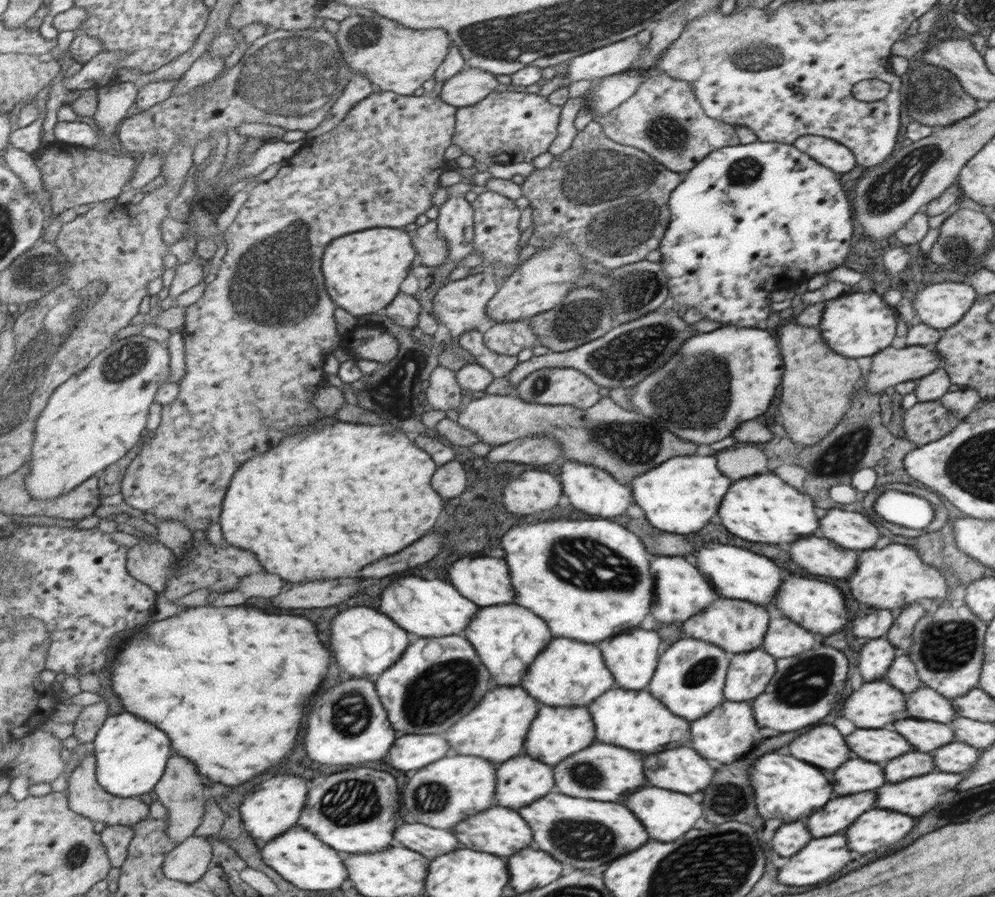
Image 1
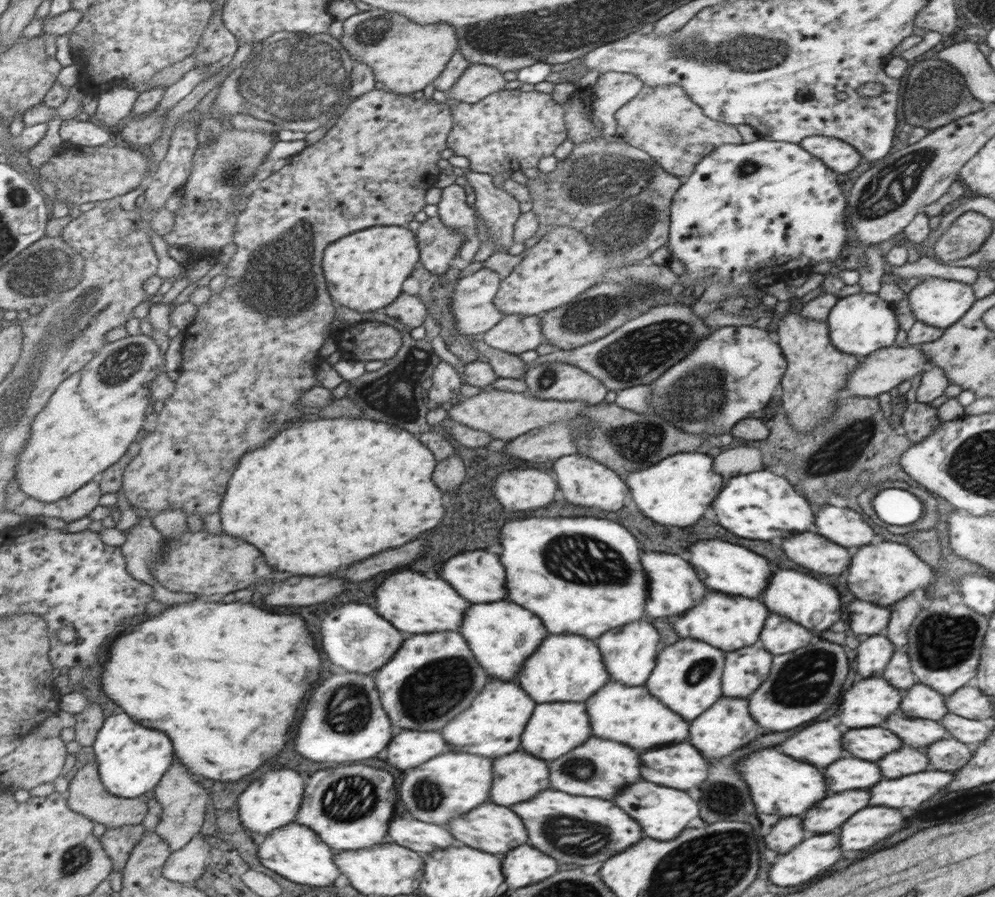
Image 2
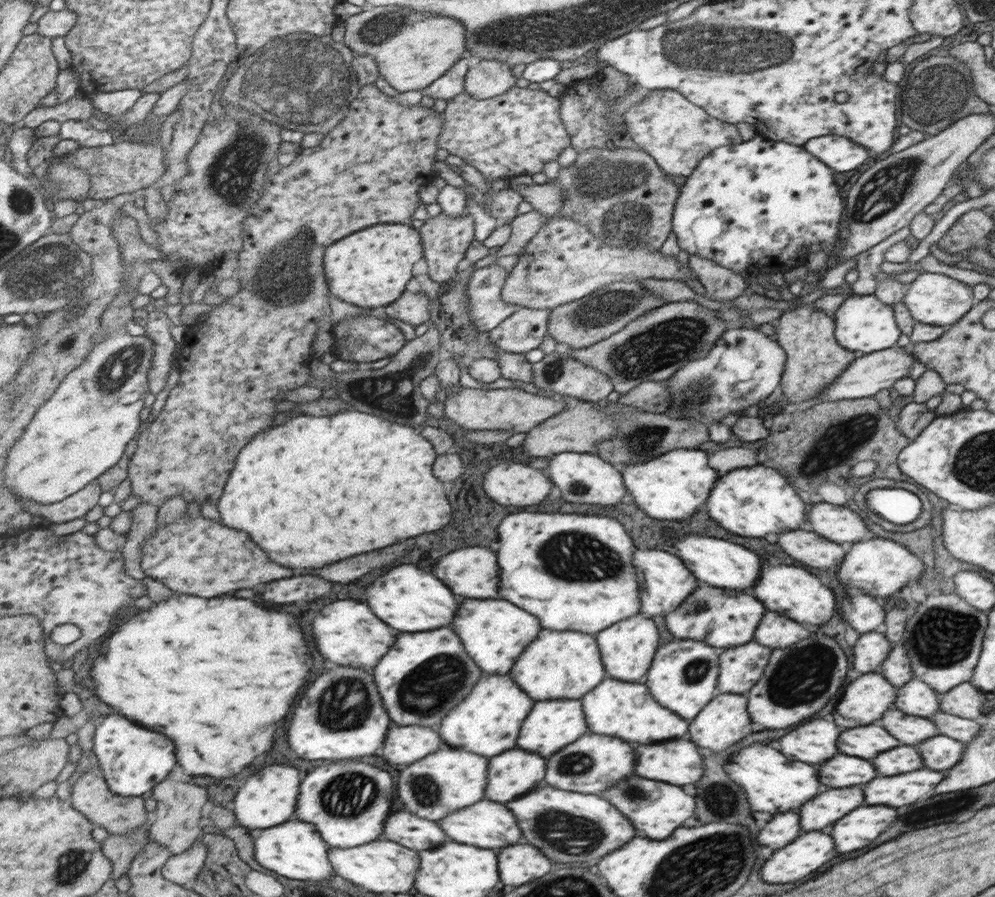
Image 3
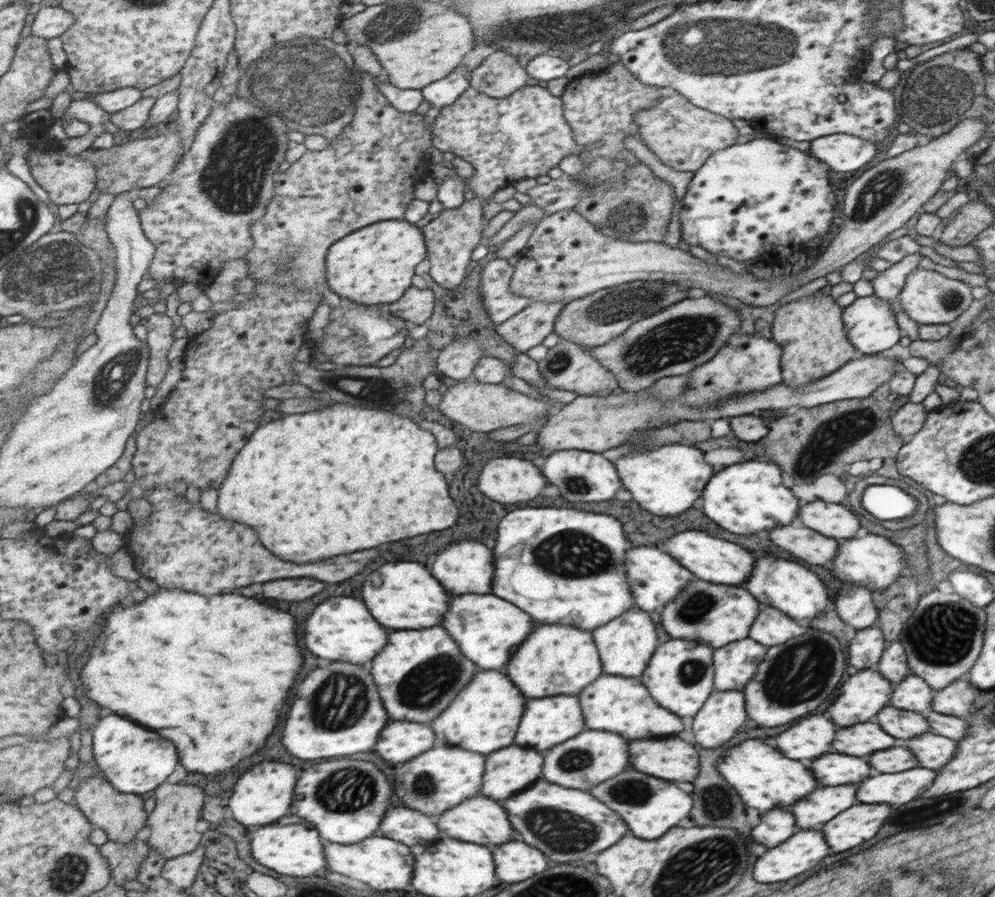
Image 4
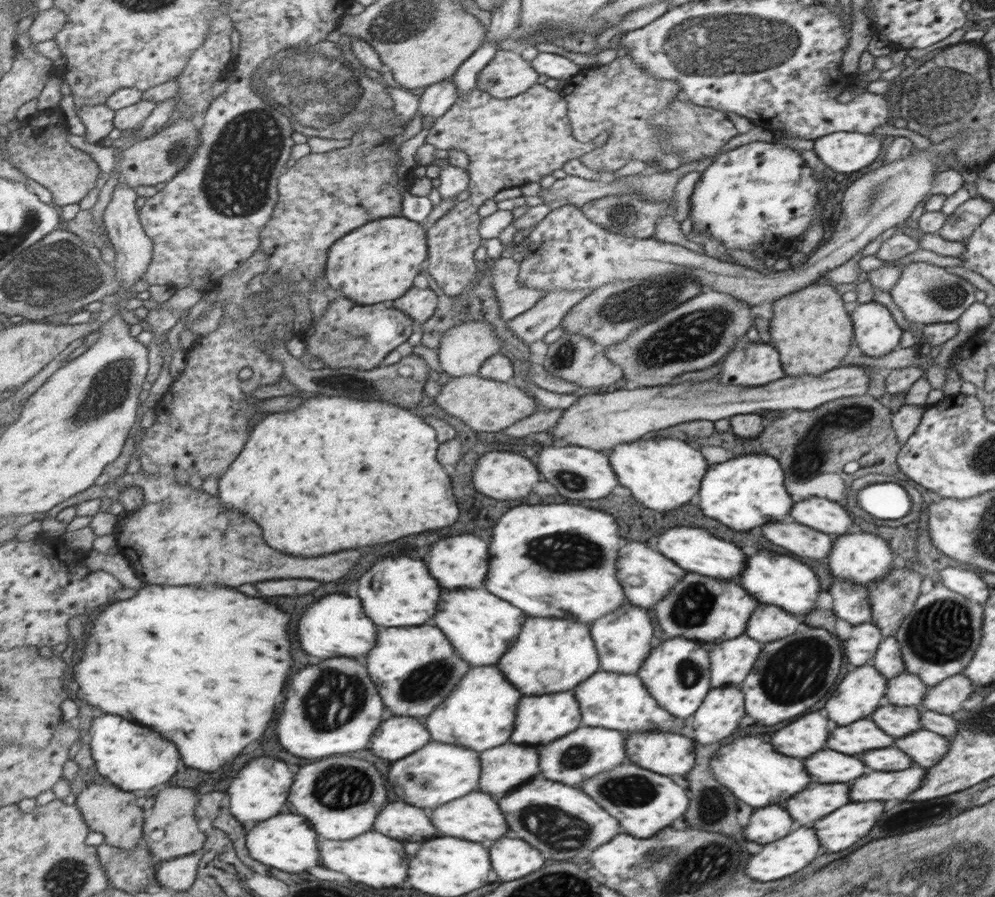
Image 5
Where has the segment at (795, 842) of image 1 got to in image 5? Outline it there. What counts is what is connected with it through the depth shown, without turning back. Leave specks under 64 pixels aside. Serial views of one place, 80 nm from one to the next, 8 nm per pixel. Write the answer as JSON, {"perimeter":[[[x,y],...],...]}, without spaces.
{"perimeter":[[[757,808],[749,816],[749,824],[743,828],[743,836],[757,844],[767,844],[783,838],[791,828],[789,814],[779,808]]]}

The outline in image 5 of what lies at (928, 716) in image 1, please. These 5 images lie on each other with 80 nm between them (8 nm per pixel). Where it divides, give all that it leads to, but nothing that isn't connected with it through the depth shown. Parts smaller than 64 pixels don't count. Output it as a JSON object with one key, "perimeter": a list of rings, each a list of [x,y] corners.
{"perimeter":[[[906,671],[887,679],[887,702],[895,706],[915,706],[920,709],[927,686],[915,673]]]}

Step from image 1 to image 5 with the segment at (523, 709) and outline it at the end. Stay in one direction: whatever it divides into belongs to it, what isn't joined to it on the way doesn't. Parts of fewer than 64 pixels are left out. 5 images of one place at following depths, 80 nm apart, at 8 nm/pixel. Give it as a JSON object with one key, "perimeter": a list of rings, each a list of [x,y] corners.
{"perimeter":[[[473,668],[459,688],[455,688],[455,694],[447,698],[447,706],[439,706],[431,714],[431,720],[427,720],[427,728],[431,728],[432,738],[445,742],[445,744],[465,744],[471,746],[471,750],[485,752],[491,748],[497,748],[501,744],[507,744],[513,730],[515,730],[515,718],[517,718],[517,706],[523,694],[505,678],[505,674],[499,668]]]}

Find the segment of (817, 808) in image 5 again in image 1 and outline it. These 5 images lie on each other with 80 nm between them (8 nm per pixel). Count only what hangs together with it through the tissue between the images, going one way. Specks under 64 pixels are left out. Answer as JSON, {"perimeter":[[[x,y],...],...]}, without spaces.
{"perimeter":[[[861,792],[859,796],[841,796],[831,800],[823,812],[815,812],[815,816],[808,816],[803,821],[811,836],[831,836],[843,832],[859,814],[873,808],[873,802],[873,792]]]}

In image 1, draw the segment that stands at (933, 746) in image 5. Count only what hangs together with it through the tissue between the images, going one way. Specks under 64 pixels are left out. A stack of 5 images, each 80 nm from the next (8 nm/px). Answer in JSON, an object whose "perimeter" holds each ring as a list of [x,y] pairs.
{"perimeter":[[[955,742],[947,744],[947,748],[939,748],[939,752],[935,752],[933,756],[935,764],[939,764],[939,772],[963,772],[973,768],[979,752],[967,744]]]}

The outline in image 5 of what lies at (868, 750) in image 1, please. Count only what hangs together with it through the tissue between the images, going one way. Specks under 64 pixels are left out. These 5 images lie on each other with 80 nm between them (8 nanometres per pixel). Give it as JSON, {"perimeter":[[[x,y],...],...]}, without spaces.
{"perimeter":[[[855,720],[855,724],[835,728],[835,736],[831,736],[831,748],[835,748],[835,752],[847,752],[851,756],[891,744],[893,738],[883,734],[871,720]]]}

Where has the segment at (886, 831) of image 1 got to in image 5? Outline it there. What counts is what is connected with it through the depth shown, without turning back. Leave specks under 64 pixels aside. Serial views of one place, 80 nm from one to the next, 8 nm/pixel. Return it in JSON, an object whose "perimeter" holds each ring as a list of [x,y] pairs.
{"perimeter":[[[853,802],[847,804],[847,808],[839,808],[835,816],[819,820],[819,824],[815,824],[813,828],[815,832],[819,832],[823,848],[827,848],[829,852],[839,852],[855,844],[859,838],[867,836],[881,812],[883,802]]]}

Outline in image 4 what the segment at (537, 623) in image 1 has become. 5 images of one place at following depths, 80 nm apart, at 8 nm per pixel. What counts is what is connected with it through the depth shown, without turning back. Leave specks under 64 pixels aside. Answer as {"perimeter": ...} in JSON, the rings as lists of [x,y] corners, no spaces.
{"perimeter":[[[481,593],[455,596],[443,626],[451,632],[451,636],[455,636],[457,644],[463,648],[463,654],[483,670],[505,670],[511,656],[519,650],[517,646],[527,640],[536,624],[519,605],[515,606],[499,596],[493,596],[493,593]]]}

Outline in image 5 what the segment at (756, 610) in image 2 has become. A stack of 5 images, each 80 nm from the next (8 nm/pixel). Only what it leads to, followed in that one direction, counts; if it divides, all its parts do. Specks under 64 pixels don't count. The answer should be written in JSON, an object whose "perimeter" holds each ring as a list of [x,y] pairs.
{"perimeter":[[[687,574],[687,580],[667,596],[667,600],[659,602],[659,608],[655,608],[656,624],[669,636],[683,636],[687,640],[701,640],[709,644],[719,644],[724,640],[731,640],[743,635],[745,624],[754,612],[759,602],[750,594],[747,594],[741,586],[725,580],[713,580],[699,574]]]}

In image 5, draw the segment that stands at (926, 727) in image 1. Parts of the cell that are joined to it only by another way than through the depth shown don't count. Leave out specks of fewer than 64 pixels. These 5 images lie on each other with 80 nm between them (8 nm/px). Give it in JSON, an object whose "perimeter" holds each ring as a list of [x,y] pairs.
{"perimeter":[[[883,706],[879,708],[879,712],[875,712],[875,724],[879,724],[879,728],[883,728],[883,732],[887,732],[889,736],[901,738],[905,734],[911,734],[915,730],[919,730],[919,722],[921,722],[919,708],[899,708],[899,706]]]}

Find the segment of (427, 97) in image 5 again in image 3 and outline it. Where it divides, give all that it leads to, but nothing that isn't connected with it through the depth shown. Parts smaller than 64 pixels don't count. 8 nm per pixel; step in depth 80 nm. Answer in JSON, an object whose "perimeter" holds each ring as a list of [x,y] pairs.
{"perimeter":[[[465,57],[459,59],[459,62],[450,68],[442,79],[435,81],[422,93],[432,99],[445,100],[446,103],[451,102],[459,94],[465,93],[465,80],[470,69],[469,66],[469,61]]]}

